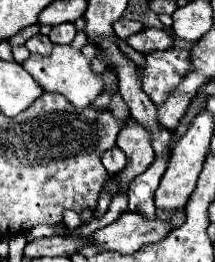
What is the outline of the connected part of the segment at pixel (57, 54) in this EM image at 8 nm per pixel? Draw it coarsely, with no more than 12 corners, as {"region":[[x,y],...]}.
{"region":[[70,45],[22,67],[48,93],[88,107],[104,81]]}

